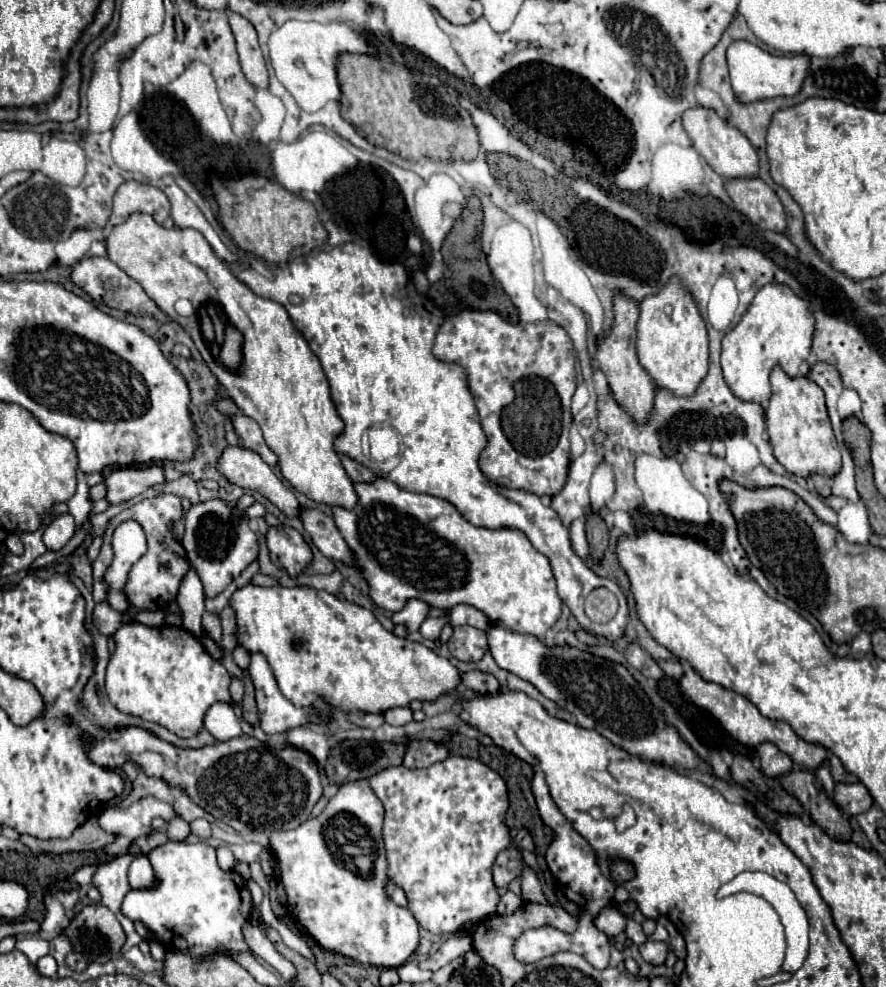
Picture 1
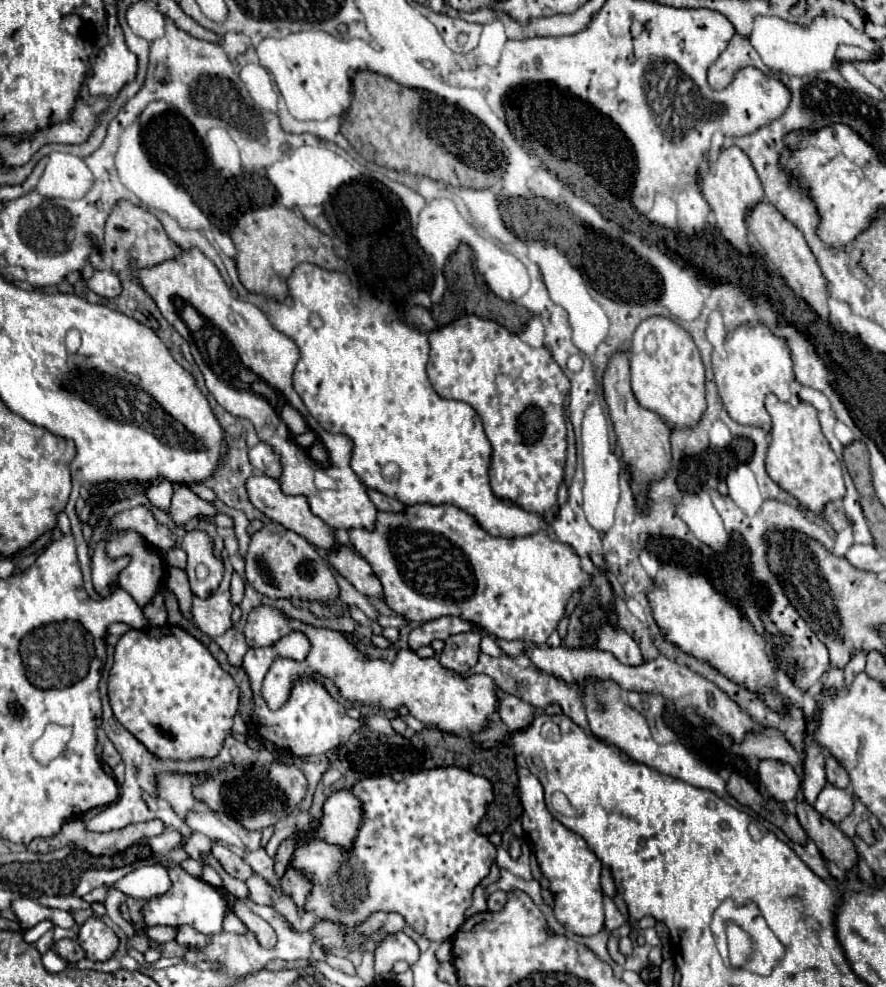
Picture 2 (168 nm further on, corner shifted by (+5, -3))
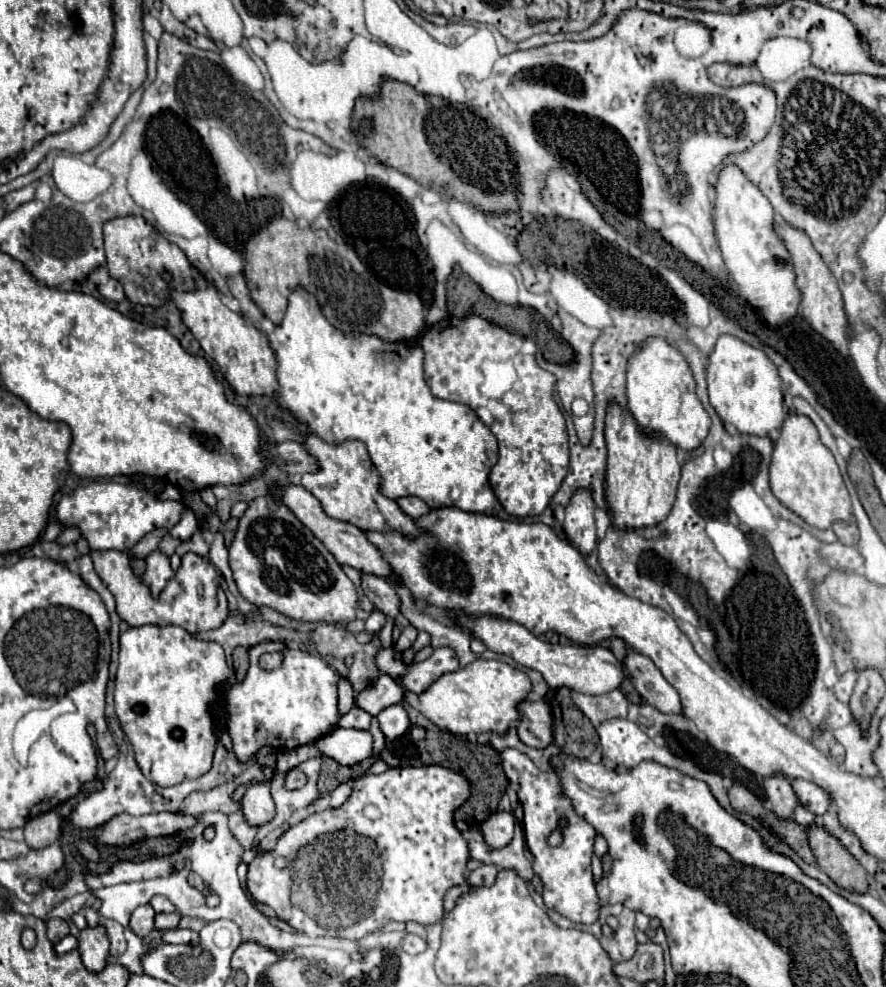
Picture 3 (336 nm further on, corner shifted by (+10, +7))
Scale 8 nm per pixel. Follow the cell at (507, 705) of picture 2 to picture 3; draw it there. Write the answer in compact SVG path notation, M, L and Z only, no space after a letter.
M526 700L520 704L520 726L518 726L518 736L526 746L544 750L546 746L552 744L552 718L550 718L550 708L544 700L532 702Z

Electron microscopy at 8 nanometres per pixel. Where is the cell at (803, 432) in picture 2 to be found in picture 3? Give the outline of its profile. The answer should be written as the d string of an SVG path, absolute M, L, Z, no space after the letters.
M786 416L780 438L774 442L774 454L770 462L770 486L774 496L788 510L798 514L808 526L828 530L838 520L846 524L852 522L852 502L838 464L830 450L820 442L818 430L806 416Z

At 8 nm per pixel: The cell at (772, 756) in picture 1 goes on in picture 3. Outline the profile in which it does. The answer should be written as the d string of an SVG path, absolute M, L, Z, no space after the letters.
M772 776L764 780L764 790L766 796L772 804L772 810L778 818L782 820L790 820L794 816L794 808L796 808L796 794L790 786L790 780L784 776Z

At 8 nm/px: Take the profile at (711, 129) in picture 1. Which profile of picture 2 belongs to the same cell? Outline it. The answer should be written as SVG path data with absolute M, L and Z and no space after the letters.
M729 146L729 148L721 148L719 150L719 156L709 162L703 178L701 178L701 184L699 184L705 200L709 202L711 210L715 212L717 216L717 226L723 234L725 240L729 240L741 254L749 254L751 252L751 242L747 238L747 226L745 226L745 214L747 214L747 208L751 204L757 204L761 200L765 200L765 194L763 194L763 186L761 186L761 180L749 160L749 156L741 150L741 148L735 148L735 146Z

